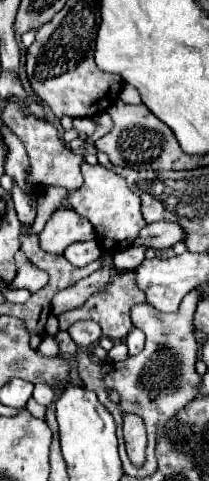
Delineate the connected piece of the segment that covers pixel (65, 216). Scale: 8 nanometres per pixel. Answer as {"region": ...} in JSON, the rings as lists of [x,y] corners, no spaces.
{"region":[[[61,208],[45,224],[43,232],[39,234],[39,244],[49,254],[63,254],[69,244],[93,238],[97,238],[97,234],[87,218],[79,216],[71,208]]]}

